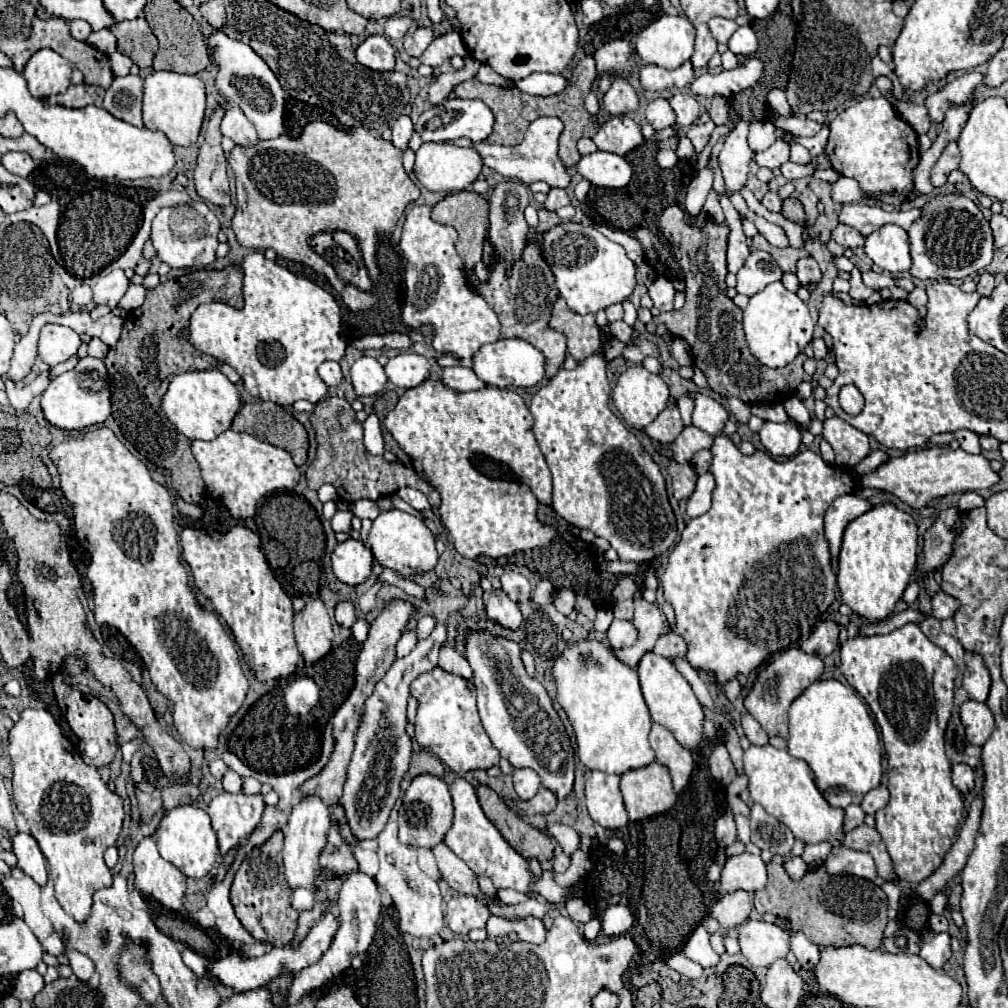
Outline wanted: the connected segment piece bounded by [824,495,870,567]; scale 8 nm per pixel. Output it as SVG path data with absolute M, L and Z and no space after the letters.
M842 495L836 497L830 509L826 511L824 517L824 537L830 545L830 555L832 555L832 565L838 565L838 553L842 547L842 535L848 527L850 521L856 517L864 515L870 509L870 503L866 499L854 497L854 495Z

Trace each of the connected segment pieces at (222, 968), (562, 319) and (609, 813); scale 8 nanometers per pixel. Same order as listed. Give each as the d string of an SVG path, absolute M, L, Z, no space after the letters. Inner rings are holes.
M326 913L326 917L322 917L298 945L286 945L286 947L278 947L278 949L274 947L272 951L268 951L268 953L264 953L262 957L256 957L256 959L232 953L232 955L226 955L222 959L212 961L210 967L208 967L208 981L220 983L230 993L244 993L244 991L250 991L250 989L264 987L266 983L274 981L284 971L298 973L306 965L312 965L314 961L318 961L318 957L322 957L322 953L330 947L336 929L338 929L338 917L334 913Z
M558 297L558 301L554 303L550 327L566 335L568 353L576 361L586 359L590 353L594 353L594 349L600 347L600 329L596 325L594 315L592 313L578 315L570 311L562 297Z
M592 771L586 781L586 807L592 821L606 829L618 829L628 823L620 793L620 777L602 771Z

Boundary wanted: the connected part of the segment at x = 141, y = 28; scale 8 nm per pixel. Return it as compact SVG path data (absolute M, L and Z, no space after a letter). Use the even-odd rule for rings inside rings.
M138 17L134 21L114 23L110 27L110 31L118 39L120 53L128 55L140 69L152 67L152 59L158 49L158 41L156 41L154 33L150 31L144 17Z

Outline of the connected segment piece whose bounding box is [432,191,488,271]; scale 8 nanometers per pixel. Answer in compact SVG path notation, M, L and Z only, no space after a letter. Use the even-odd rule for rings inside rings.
M460 191L444 197L434 209L432 219L442 225L450 225L458 231L458 255L466 269L472 271L482 257L482 243L488 225L488 203L482 195L472 191Z

